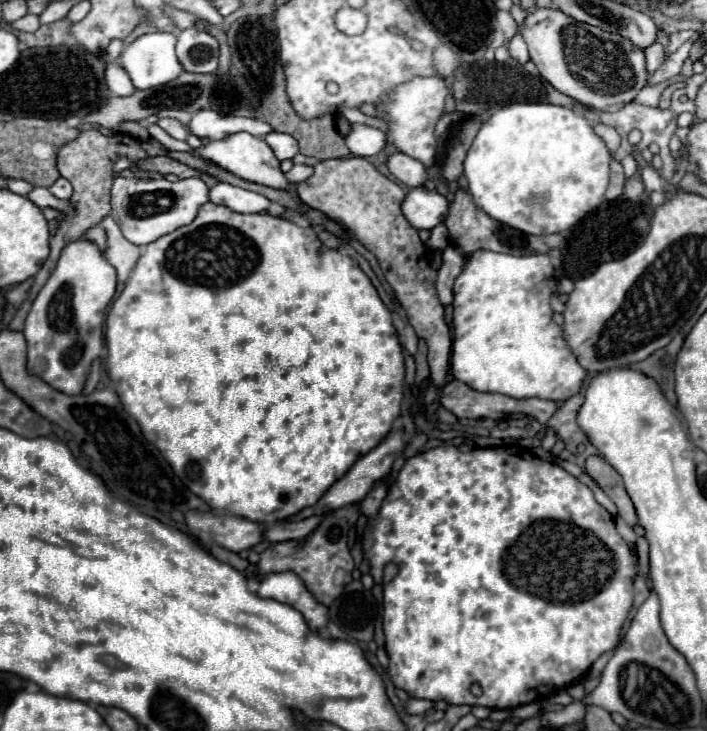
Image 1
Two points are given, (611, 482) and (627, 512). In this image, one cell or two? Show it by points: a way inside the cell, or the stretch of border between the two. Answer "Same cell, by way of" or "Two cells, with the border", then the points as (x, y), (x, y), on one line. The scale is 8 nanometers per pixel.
Same cell, by way of (616, 498)

